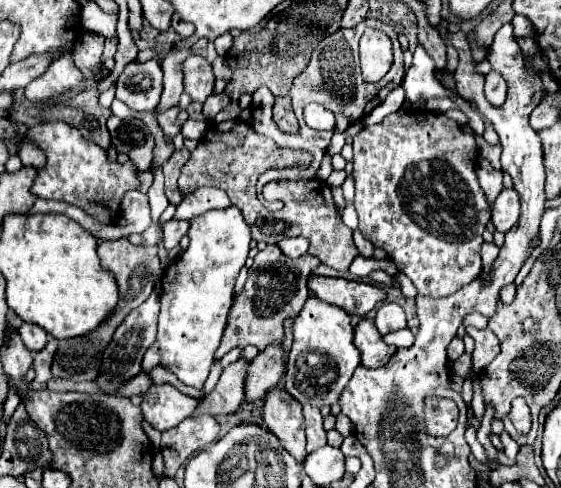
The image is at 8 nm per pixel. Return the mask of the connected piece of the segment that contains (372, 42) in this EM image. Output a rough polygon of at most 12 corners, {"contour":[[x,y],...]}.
{"contour":[[367,29],[359,43],[363,79],[380,81],[393,63],[391,39]]}

